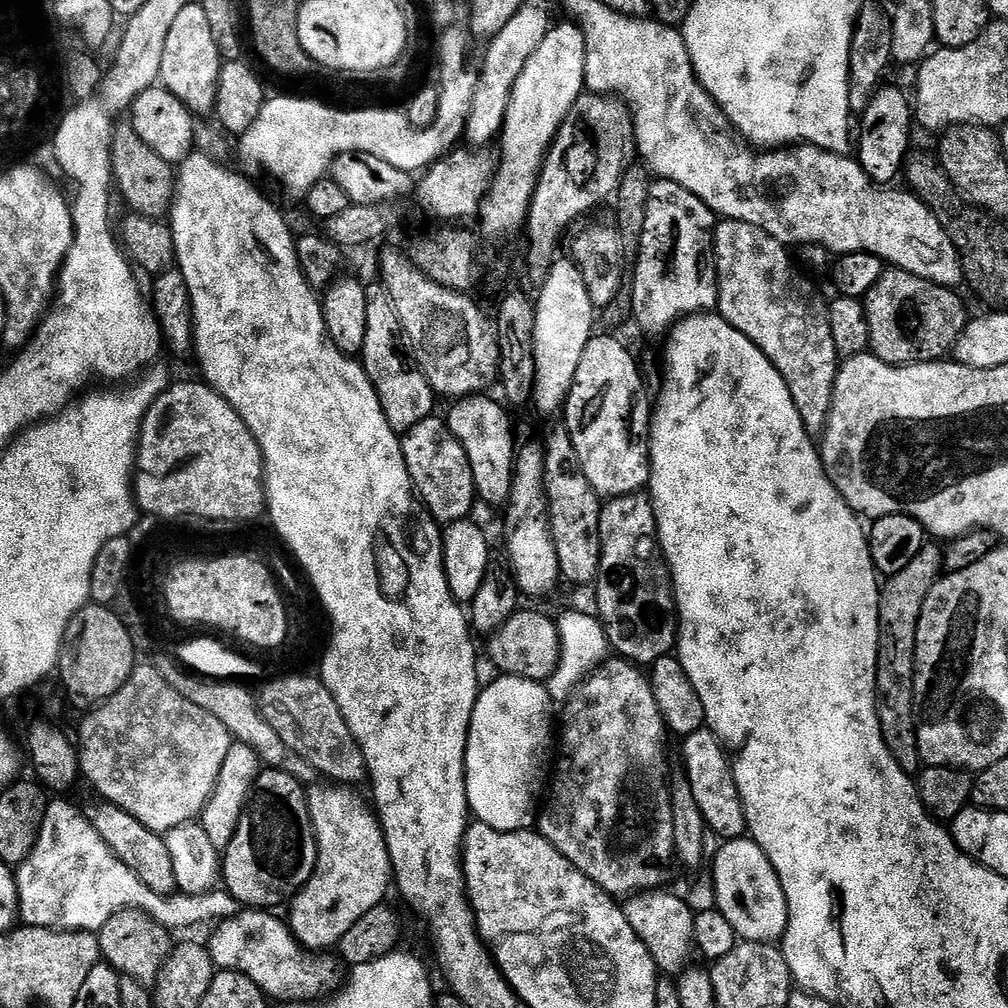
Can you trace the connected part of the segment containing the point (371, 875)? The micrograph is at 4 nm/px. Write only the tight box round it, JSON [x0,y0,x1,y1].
[290,782,394,950]

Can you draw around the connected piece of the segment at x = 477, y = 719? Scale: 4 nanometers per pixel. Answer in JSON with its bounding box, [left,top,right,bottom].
[464,674,554,832]

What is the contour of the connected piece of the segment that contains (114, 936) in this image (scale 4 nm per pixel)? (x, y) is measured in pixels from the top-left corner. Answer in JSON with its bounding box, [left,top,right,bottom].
[98,909,174,986]

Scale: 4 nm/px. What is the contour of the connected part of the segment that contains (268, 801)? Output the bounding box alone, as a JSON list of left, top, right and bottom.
[222,792,300,910]

